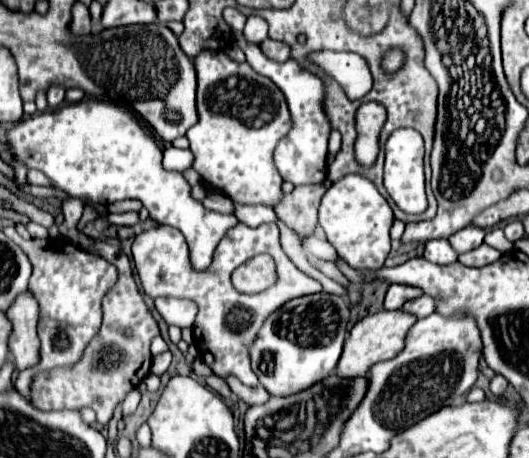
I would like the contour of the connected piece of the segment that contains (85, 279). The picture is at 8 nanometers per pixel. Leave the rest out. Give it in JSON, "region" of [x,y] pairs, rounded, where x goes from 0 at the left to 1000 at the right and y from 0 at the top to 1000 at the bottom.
{"region":[[[110,517],[87,522],[34,522],[42,548],[49,548],[60,574],[57,640],[76,666],[72,736],[76,736],[76,793],[64,806],[49,806],[30,828],[30,849],[53,862],[60,819],[72,810],[91,810],[98,801],[125,801],[155,779],[166,745],[185,727],[193,710],[193,648],[219,618],[219,587],[200,566],[170,557],[144,539],[140,531]]]}

